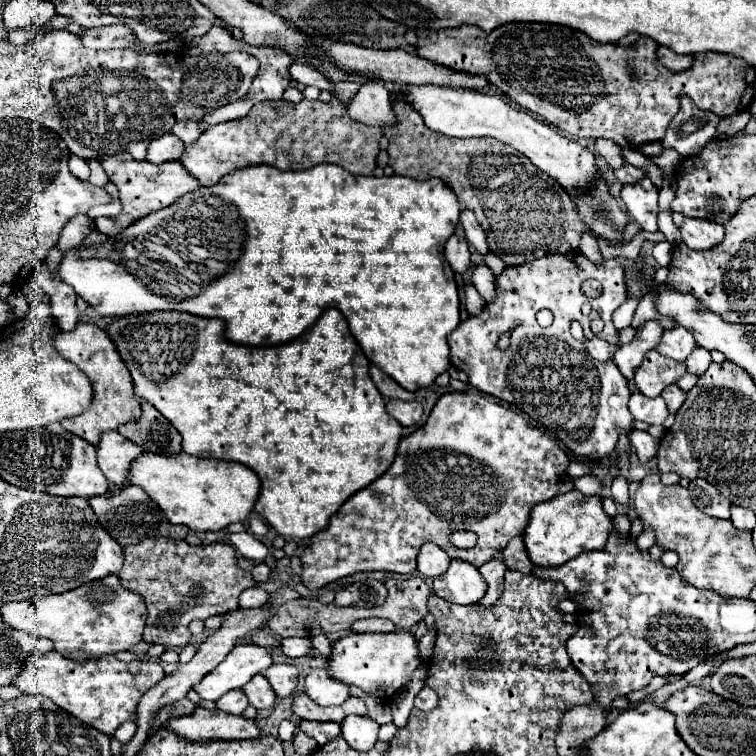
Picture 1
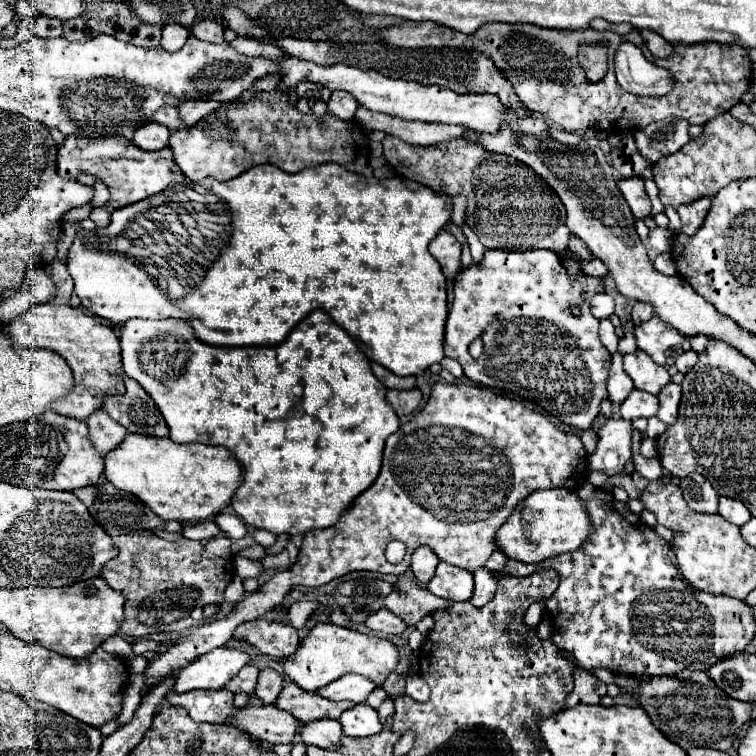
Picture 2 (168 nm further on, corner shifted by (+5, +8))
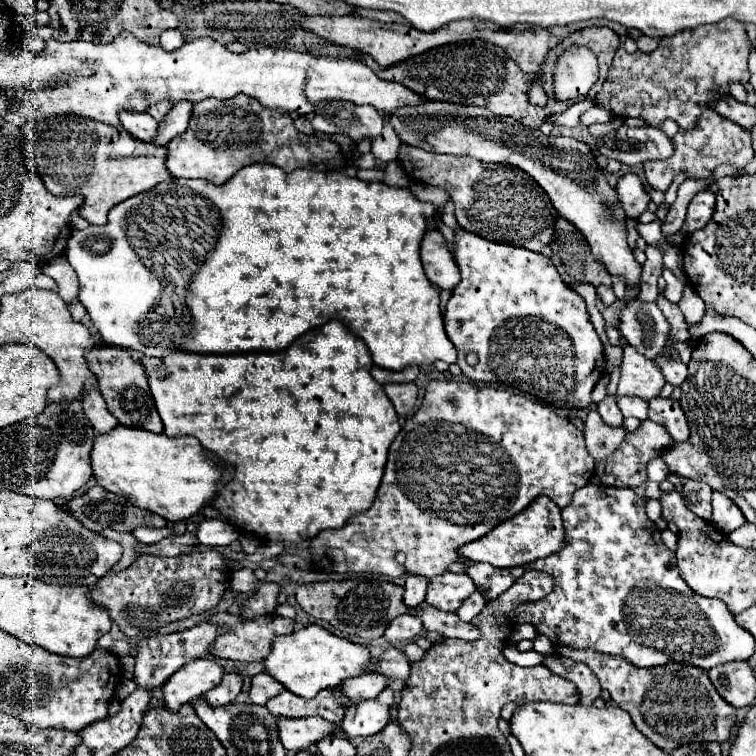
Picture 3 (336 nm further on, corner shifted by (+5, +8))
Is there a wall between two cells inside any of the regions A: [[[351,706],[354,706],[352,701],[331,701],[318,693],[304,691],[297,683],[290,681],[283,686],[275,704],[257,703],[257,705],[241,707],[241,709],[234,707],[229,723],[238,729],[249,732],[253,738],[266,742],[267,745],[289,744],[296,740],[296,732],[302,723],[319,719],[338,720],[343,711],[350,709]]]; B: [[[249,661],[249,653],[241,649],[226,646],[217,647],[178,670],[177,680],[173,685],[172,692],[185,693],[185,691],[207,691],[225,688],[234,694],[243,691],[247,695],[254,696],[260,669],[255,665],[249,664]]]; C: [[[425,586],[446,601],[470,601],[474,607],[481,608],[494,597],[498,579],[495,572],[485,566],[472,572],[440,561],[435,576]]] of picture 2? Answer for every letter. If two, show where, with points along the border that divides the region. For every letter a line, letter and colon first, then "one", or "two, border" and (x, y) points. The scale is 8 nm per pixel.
A: two, border (274, 705), (286, 710), (302, 722)
B: two, border (248, 664), (235, 676), (224, 687)
C: two, border (472, 572), (473, 590), (470, 600)

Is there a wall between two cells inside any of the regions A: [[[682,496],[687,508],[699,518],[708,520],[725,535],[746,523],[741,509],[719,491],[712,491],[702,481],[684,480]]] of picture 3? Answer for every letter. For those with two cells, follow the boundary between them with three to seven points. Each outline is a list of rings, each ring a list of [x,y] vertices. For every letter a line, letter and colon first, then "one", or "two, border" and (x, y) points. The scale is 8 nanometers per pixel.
A: two, border (713, 491), (711, 494), (711, 516), (709, 520)

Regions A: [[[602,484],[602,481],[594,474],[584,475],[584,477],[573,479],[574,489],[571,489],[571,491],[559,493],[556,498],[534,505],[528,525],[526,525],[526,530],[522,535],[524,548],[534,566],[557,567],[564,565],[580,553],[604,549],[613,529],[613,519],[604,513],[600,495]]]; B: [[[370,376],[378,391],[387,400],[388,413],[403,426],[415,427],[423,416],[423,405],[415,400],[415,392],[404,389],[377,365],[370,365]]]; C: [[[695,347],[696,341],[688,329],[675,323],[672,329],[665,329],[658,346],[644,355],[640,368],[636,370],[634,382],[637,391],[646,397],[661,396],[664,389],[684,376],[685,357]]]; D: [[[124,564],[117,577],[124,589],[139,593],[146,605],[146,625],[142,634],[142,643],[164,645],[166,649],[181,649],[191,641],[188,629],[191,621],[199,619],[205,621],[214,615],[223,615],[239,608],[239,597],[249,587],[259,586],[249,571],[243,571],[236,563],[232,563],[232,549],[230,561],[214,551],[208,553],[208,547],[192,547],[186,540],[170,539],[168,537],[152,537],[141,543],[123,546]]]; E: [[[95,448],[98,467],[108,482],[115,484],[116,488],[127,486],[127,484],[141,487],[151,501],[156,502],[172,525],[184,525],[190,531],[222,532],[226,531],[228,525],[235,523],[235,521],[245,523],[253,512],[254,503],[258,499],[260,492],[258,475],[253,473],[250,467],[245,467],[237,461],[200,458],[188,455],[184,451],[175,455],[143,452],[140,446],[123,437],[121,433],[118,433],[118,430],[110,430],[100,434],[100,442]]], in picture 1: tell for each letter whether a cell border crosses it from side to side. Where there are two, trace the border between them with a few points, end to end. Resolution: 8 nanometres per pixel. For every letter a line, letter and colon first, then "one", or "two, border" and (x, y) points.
A: two, border (574, 489), (588, 496), (600, 497)
B: two, border (387, 400), (391, 398), (414, 400)
C: two, border (654, 348), (673, 360), (683, 362)
D: one
E: two, border (142, 451), (129, 465), (126, 475), (128, 483)

